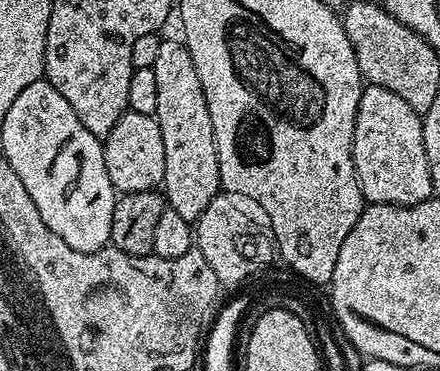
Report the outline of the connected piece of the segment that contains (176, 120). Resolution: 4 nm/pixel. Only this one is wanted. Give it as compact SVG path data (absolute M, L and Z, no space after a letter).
M160 39L154 70L157 74L154 117L161 126L161 142L165 142L165 178L161 191L166 207L177 210L181 218L194 222L205 214L205 206L209 206L221 191L213 118L209 118L209 106L205 106L205 90L201 90L197 66L193 66L193 58L182 39Z

